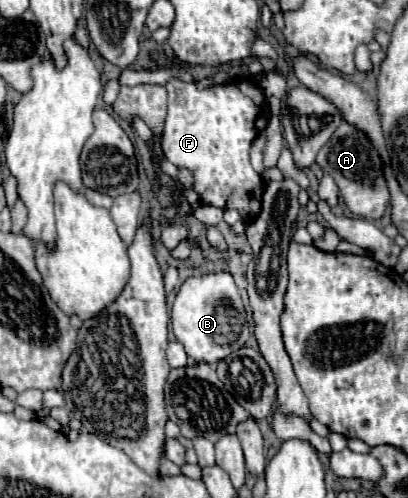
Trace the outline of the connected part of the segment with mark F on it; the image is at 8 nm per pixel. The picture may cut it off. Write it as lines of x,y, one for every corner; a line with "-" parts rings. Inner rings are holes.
177,78
167,82
169,114
161,140
161,150
177,168
195,172
193,190
201,194
203,204
223,210
235,208
245,220
261,210
263,180
249,162
249,148
267,124
267,102
261,88
249,80
223,84
215,88
197,88
-
253,196
253,210
249,206

